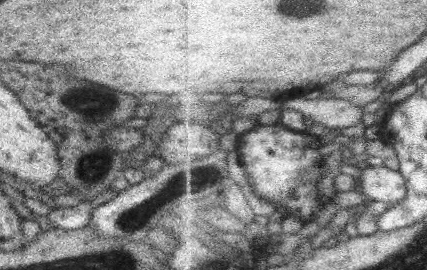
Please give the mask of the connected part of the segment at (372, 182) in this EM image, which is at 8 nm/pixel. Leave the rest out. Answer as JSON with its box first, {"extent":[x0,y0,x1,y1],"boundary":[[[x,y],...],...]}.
{"extent":[357,166,408,205],"boundary":[[[370,166],[363,170],[357,181],[358,190],[374,201],[396,205],[408,196],[408,179],[405,174],[388,166]]]}

